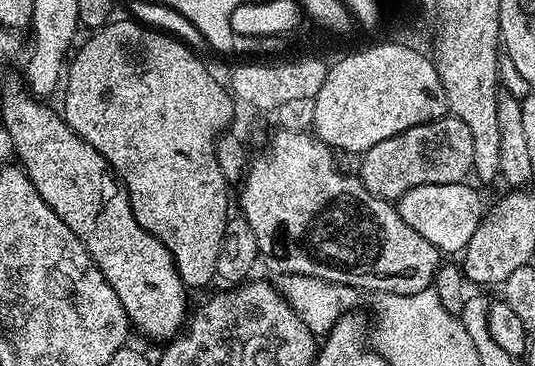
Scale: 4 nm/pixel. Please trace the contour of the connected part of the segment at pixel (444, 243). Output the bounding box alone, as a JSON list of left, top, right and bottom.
[394,183,486,254]

